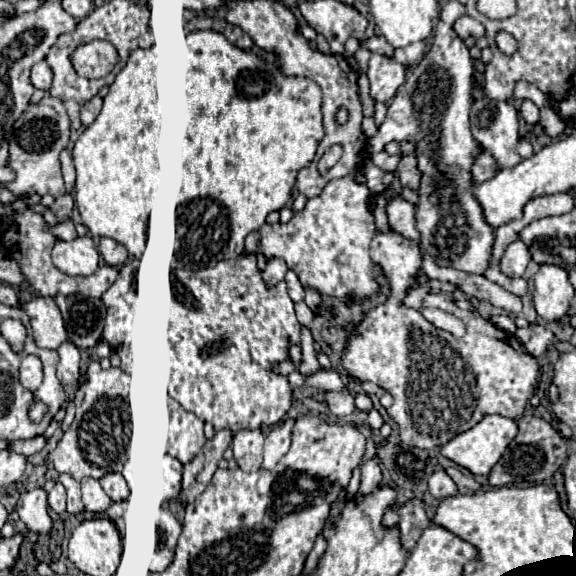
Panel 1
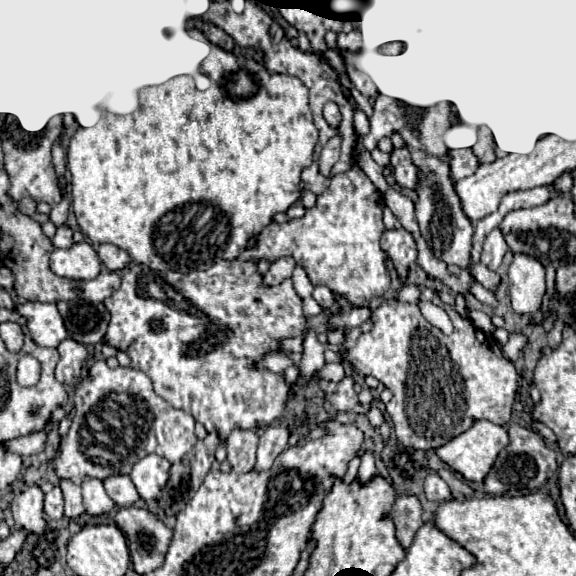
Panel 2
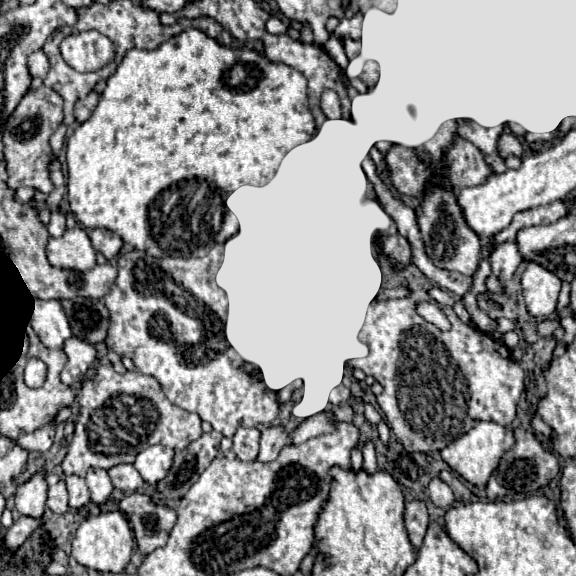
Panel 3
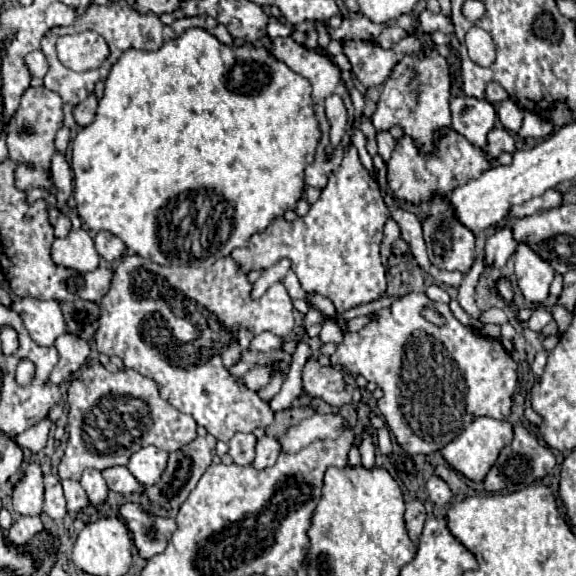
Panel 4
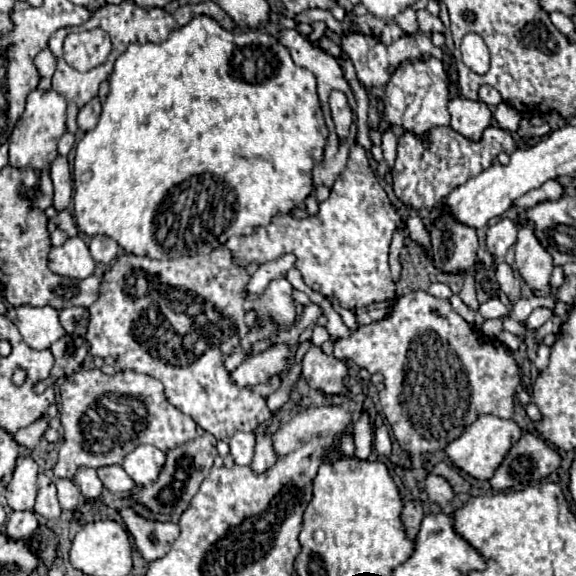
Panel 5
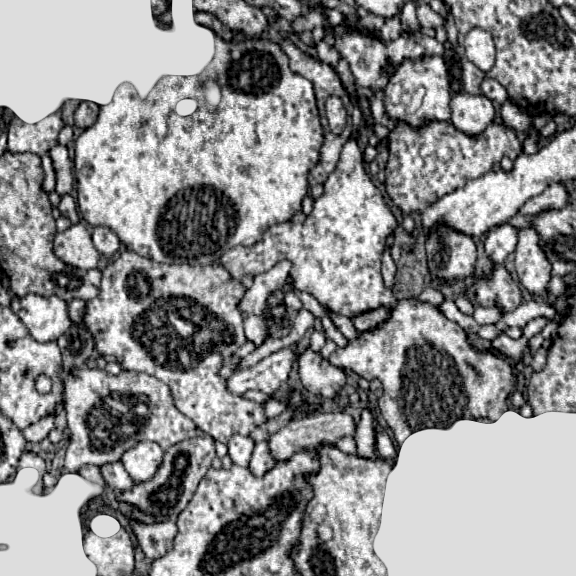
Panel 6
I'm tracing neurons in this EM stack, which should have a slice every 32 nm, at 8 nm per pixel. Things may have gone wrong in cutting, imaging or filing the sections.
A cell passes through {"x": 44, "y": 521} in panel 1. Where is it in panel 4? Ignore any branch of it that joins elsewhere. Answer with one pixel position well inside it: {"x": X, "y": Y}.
{"x": 28, "y": 497}

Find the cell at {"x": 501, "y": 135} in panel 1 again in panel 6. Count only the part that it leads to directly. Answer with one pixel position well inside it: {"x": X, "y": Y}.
{"x": 472, "y": 114}

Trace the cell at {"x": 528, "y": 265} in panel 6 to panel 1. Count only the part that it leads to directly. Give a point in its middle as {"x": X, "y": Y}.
{"x": 554, "y": 291}

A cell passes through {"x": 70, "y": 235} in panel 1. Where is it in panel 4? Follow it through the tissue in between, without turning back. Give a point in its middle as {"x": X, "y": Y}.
{"x": 62, "y": 227}

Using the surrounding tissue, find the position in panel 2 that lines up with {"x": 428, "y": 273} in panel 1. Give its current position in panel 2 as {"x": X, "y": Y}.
{"x": 424, "y": 265}

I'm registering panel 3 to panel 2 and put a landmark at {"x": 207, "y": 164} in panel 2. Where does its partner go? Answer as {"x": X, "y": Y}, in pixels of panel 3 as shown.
{"x": 203, "y": 146}

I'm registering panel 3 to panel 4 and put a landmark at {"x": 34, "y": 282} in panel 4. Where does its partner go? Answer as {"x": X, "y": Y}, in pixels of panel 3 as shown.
{"x": 35, "y": 281}

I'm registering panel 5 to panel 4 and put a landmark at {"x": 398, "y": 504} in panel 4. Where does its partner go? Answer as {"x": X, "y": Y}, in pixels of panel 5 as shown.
{"x": 392, "y": 504}

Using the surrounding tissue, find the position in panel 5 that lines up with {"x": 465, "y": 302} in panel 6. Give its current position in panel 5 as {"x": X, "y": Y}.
{"x": 468, "y": 296}

